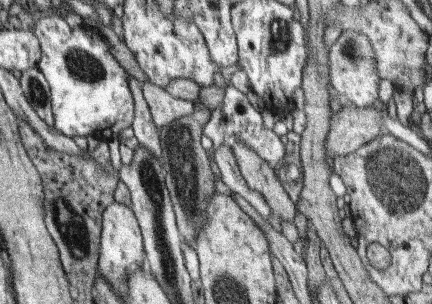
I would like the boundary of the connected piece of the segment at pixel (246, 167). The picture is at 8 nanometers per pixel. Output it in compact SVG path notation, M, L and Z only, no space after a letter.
M231 141L230 145L249 188L263 195L275 216L279 216L281 220L293 221L296 207L277 176L273 174L273 168L269 168L267 159L261 158L255 150L241 142Z

